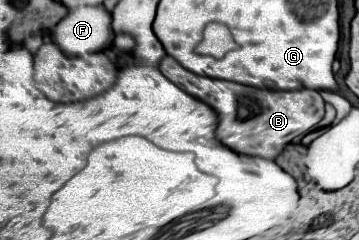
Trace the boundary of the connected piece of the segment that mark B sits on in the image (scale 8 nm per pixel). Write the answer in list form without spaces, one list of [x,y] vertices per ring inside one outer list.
[[[164,57],[160,63],[160,71],[176,83],[186,93],[196,99],[208,103],[218,113],[218,129],[216,139],[242,155],[254,155],[264,159],[276,159],[288,143],[296,137],[310,133],[316,123],[324,117],[324,99],[318,91],[302,89],[302,91],[270,91],[258,87],[244,87],[240,83],[228,83],[222,79],[208,79],[196,73],[190,73],[176,59]]]

